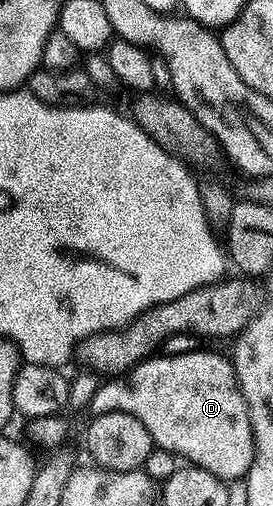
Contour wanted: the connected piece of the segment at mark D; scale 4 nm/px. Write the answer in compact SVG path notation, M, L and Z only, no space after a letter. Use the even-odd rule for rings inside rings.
M189 351L183 355L155 354L130 368L124 377L102 381L88 408L91 416L104 413L128 413L141 421L155 447L177 455L179 460L204 469L223 481L241 480L249 475L254 460L254 434L244 393L238 384L233 362L214 351Z

